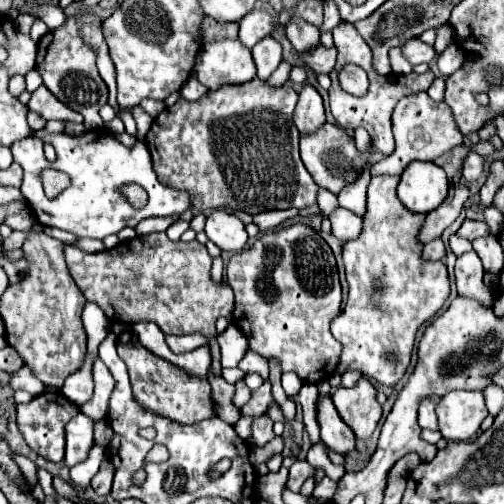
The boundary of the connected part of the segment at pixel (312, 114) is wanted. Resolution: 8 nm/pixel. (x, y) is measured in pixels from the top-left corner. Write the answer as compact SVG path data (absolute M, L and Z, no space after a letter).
M305 85L299 91L299 101L293 113L295 127L299 129L299 135L309 135L315 133L327 119L325 119L325 109L323 109L323 99L317 93L315 87Z

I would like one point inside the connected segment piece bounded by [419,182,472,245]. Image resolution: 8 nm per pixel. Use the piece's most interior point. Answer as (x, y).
(437, 221)

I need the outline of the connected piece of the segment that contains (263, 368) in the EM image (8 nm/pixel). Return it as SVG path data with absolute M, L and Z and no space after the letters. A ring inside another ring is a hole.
M247 349L247 353L245 353L245 357L243 357L243 361L239 363L239 369L241 371L255 371L255 373L259 373L263 379L267 379L269 377L269 367L267 367L267 359L263 359L259 353L255 353L255 351L251 351L251 349Z

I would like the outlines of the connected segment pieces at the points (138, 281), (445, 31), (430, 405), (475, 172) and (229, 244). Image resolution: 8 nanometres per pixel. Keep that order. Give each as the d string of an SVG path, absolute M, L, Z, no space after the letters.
M149 233L135 237L131 241L123 241L117 247L103 251L103 253L83 253L73 245L65 245L65 259L75 279L77 287L85 295L87 301L97 303L103 313L111 321L125 321L125 323L139 323L139 321L153 321L165 335L187 335L187 333L203 333L207 339L217 337L215 321L225 317L231 321L233 315L233 291L225 283L211 281L211 257L207 247L199 241L171 241L167 233Z
M440 27L437 30L437 37L434 43L434 49L437 54L440 54L440 51L444 51L448 45L455 41L455 32L451 27Z
M429 395L419 403L419 425L423 429L431 429L437 431L437 415L435 415L435 403L439 401L439 397Z
M469 151L467 157L463 159L463 177L471 183L479 179L481 173L483 173L483 157L477 155L475 151Z
M215 209L207 217L205 225L207 237L221 249L229 253L239 253L247 243L247 231L239 217L227 213L225 209Z

